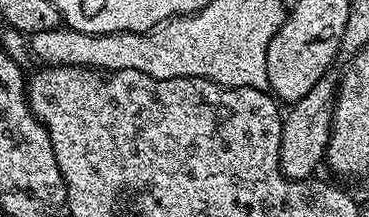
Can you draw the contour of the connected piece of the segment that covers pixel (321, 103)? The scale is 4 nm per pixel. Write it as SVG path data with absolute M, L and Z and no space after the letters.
M326 74L318 78L311 90L291 104L284 113L282 142L279 146L279 166L289 180L307 180L314 175L317 167L322 167L325 152L329 149L329 136L333 132L333 115L337 101L338 77Z

